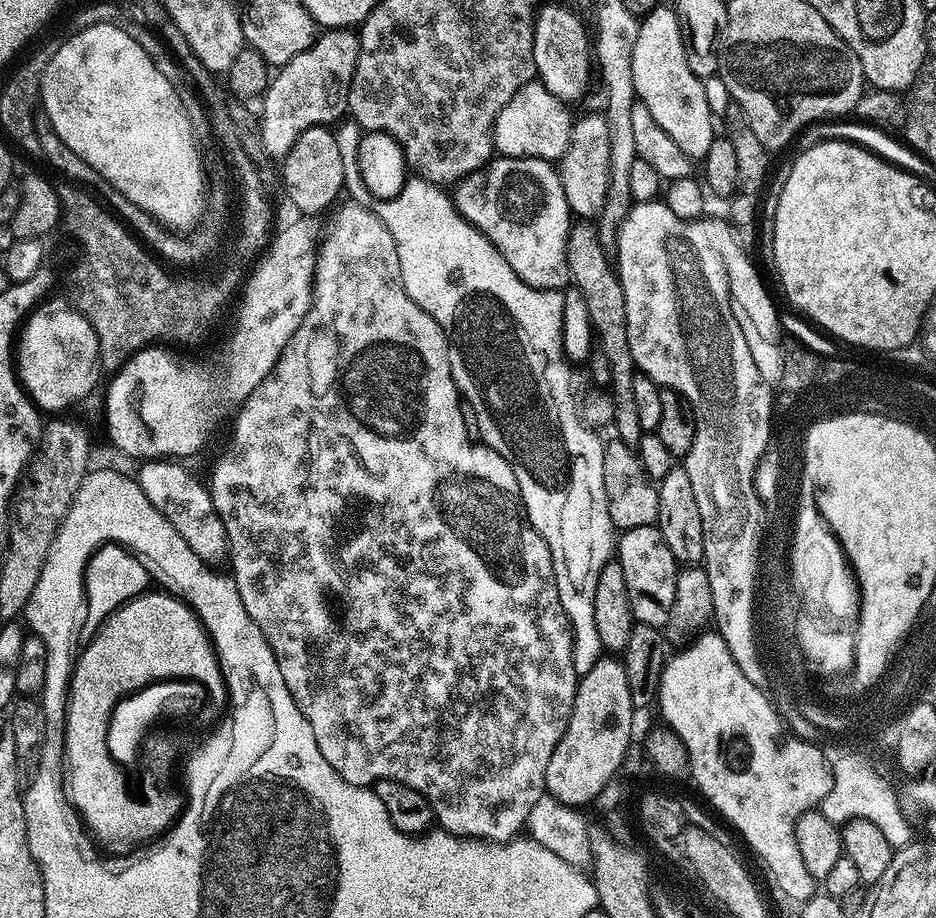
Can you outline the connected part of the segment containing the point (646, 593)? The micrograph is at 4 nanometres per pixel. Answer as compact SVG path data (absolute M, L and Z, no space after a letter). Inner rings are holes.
M656 524L625 528L619 533L614 549L615 559L620 561L622 574L626 577L626 598L630 598L630 610L635 623L645 624L663 629L674 606L674 590L676 589L676 573L678 565L674 554L670 554L670 546L666 546L666 538L662 538L662 530Z

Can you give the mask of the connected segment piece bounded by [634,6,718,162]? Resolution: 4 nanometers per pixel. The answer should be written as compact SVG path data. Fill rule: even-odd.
M675 7L651 8L640 20L638 42L634 45L634 90L637 101L650 110L654 122L670 134L678 150L694 162L703 161L706 150L710 150L710 142L714 142L718 135L717 121L706 103L703 79L696 76L694 70L690 70L690 62L686 62Z

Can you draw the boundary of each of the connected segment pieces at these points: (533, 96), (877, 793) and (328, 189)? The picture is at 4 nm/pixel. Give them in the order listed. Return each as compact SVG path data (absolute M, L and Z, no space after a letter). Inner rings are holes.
M539 79L531 80L506 106L502 106L502 114L498 114L496 125L492 131L492 143L495 151L501 157L517 160L523 156L547 160L559 161L568 148L572 137L572 125L574 116L568 113L569 105L559 100Z
M841 759L839 768L832 769L830 794L826 794L819 810L822 814L826 814L826 818L830 818L830 822L841 826L849 824L856 818L874 822L874 826L882 830L882 835L886 837L886 842L890 842L893 850L904 848L913 843L912 828L908 825L903 810L900 809L900 800L896 797L895 790L873 768L871 763L861 763L860 760L855 759Z
M319 124L306 130L296 139L294 146L290 146L281 164L284 165L280 168L280 180L284 183L289 202L300 211L297 213L316 218L319 212L327 213L341 199L339 196L344 192L342 154L338 151L336 134L331 127Z

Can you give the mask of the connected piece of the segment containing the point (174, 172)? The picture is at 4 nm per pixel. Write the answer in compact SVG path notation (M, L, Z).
M119 23L90 26L73 31L69 36L40 78L38 100L50 118L54 134L58 134L82 162L98 170L114 190L130 198L134 206L146 210L161 224L172 230L193 225L200 218L206 200L206 179L177 88L162 76L142 46L134 42Z

